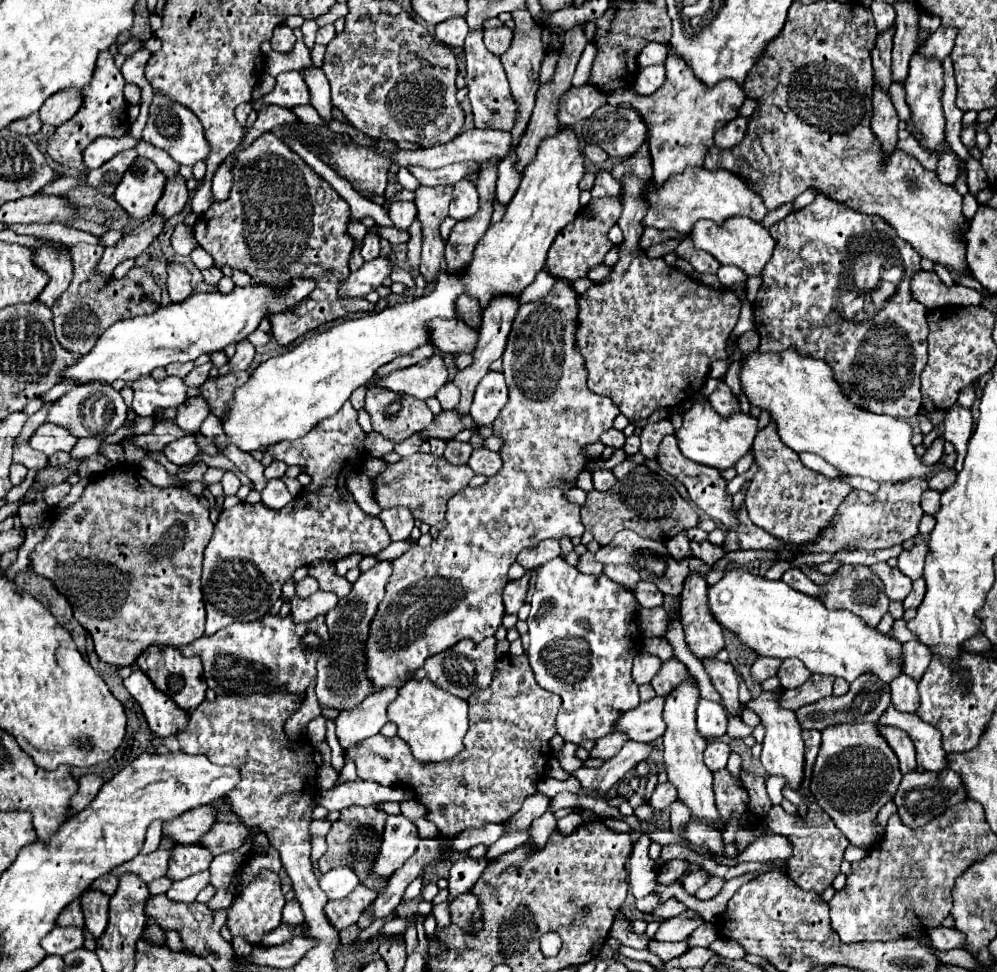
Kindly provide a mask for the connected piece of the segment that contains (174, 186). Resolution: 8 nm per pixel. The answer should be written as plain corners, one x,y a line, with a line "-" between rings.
176,172
176,176
166,182
166,190
164,196
160,198
160,204
156,204
156,212
164,214
166,218
172,218
184,208
186,200
188,200
186,180
180,176
180,172

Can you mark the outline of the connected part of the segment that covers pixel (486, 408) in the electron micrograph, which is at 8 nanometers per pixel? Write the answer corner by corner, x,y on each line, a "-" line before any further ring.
488,372
476,386
470,416
476,420
478,426
490,426
498,418
506,402
508,402
508,388
504,382
504,374

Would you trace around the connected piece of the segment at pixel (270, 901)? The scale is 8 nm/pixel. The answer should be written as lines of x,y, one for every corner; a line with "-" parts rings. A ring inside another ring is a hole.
263,870
243,891
234,898
230,910
228,910
228,920
226,926
234,938
242,938
252,946
258,946
262,940
262,934
272,932
280,924
280,912
286,904
286,899
281,890
281,879
277,873

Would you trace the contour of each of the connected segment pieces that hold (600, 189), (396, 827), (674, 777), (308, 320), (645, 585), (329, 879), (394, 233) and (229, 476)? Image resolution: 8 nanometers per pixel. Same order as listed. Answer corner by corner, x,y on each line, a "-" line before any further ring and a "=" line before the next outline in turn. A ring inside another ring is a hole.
600,170
596,174
596,184
592,188
592,198
604,198
604,196
620,196
622,184
610,174
=
402,814
388,816
382,834
382,846
370,872
378,878
390,878
392,872
396,872
396,868
400,868
400,864
404,864
412,852
416,852
418,842
418,832
408,818
=
688,676
682,684
678,684
664,702
664,722
666,722
666,732
664,732
664,762
666,762
666,772
668,772
668,782
672,782
678,790
678,798
692,810
692,816
700,816
708,824
716,826
718,812
716,812
716,802
714,802
714,792
712,792
712,772
706,768
702,760
702,752
708,744
706,738
700,736
696,730
696,706
700,700
700,692
696,686
696,680
=
272,132
262,134
250,148
238,154
234,174
234,188
226,202
214,202
208,212
204,212
196,224
194,234
198,244
214,256
216,264
228,264
230,268
238,268
248,272
256,284
270,284
270,286
286,286
292,278
312,278
316,280
316,290
302,300
298,306
290,308
284,314
270,316
272,322
272,336
278,344
288,346
296,338
304,336
306,332
342,318
354,312
372,312
374,304
364,298
340,298
338,286
350,274
348,260
354,248
354,240
346,234
346,226
350,222
350,208
344,198
338,196
334,188
292,150
278,150
278,136
=
640,580
634,588
634,596
638,600
638,604
642,608
656,608
656,606
662,606
662,598
664,594
656,588
654,582
648,582
648,580
=
348,866
332,868
320,876
320,888
328,894
330,900
340,900
348,896
348,892
352,892
358,884
358,876
=
380,228
378,234
382,238
386,238
390,244
402,244
410,240
410,234
406,230
398,230
398,228
=
226,472
220,484
222,484
226,496
234,496
234,494
238,492
238,488
240,488
240,480
238,480
238,476
232,474
232,472

